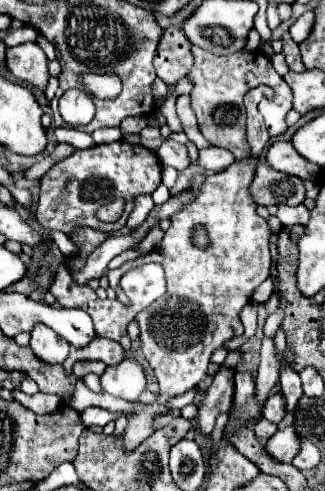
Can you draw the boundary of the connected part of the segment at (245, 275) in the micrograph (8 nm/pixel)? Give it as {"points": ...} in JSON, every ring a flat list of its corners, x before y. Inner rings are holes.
{"points":[[256,87,244,97,250,157,234,161,226,171,208,177,196,193,194,201,172,215,170,229,152,253,106,273,118,301,126,305,130,301,124,297,120,287,120,279,126,271,140,267,142,263,160,263,166,269,168,283,166,295,136,315,142,333,142,353,158,379,160,393,154,403,146,405,140,413,134,413,128,419,122,443,124,453,138,449,156,431,154,419,170,413,170,407,166,407,170,399,190,391,206,377,212,351,222,347,228,339,244,333,240,311,246,303,250,303,254,289,270,277,268,223,256,213,256,203,250,195,250,183,256,173,256,163,270,139,264,127,264,119,258,111,258,103,266,97,270,99,272,95,274,91,270,87],[196,227,202,227,208,235,208,245,204,249,192,241]]}

